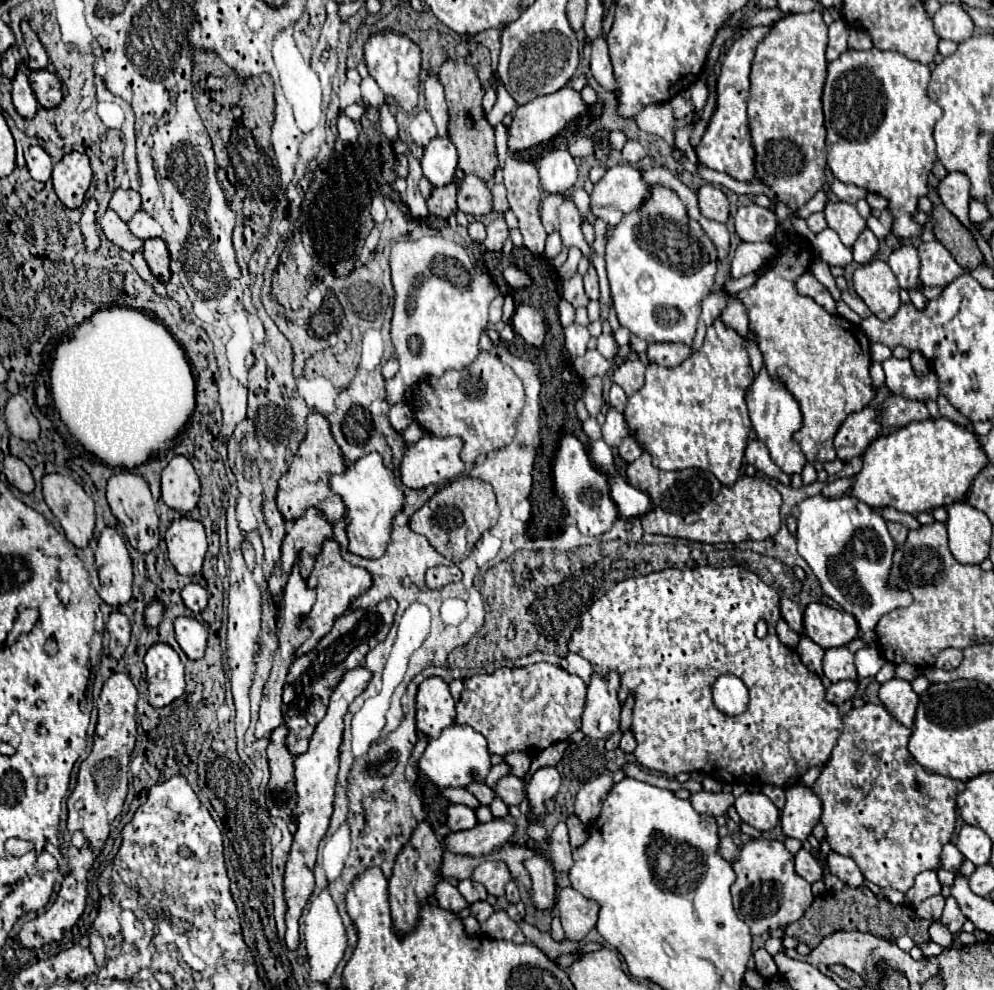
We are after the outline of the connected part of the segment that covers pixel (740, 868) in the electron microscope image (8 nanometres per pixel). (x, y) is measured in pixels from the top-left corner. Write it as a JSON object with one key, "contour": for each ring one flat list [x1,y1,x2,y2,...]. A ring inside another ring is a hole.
{"contour":[[752,840,748,844,744,844,740,848,738,854,738,862,732,864,736,868,736,884,732,886,732,900,734,900,734,908,740,916,740,920,744,920,748,924,748,928,752,930,752,934,766,934,770,930,778,930,778,928,786,928,788,924,800,920,804,916,804,912,810,908,814,894,810,890,810,884,806,880,800,880,800,876,794,870,794,856,786,850,786,846,778,840]]}

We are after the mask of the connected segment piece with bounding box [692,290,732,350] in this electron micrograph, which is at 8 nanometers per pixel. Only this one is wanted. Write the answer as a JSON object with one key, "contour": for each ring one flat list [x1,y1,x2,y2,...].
{"contour":[[724,290,716,292,716,294,708,294,704,304,702,304,702,316,698,320,698,330,696,330,696,338,692,342,692,348,698,350,702,346,702,340,704,340,704,334,706,334,706,328,718,318,718,312,722,312,728,302,730,302,730,294,726,294]]}

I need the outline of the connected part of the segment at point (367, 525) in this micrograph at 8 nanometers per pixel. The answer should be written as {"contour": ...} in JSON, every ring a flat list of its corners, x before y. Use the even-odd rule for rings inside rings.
{"contour":[[372,452,360,458,356,464,348,466,344,474,330,476,330,486,336,494,342,496,348,514,348,550,362,558,380,558,386,554,390,544,392,520,404,506,404,492,396,486,394,474,384,466,384,460,378,452]]}

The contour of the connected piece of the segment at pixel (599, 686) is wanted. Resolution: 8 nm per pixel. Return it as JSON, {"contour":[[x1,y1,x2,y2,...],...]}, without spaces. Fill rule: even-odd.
{"contour":[[610,670,606,676,592,674,588,684,586,708,582,712,582,732,590,738,608,738,620,726,620,674]]}

